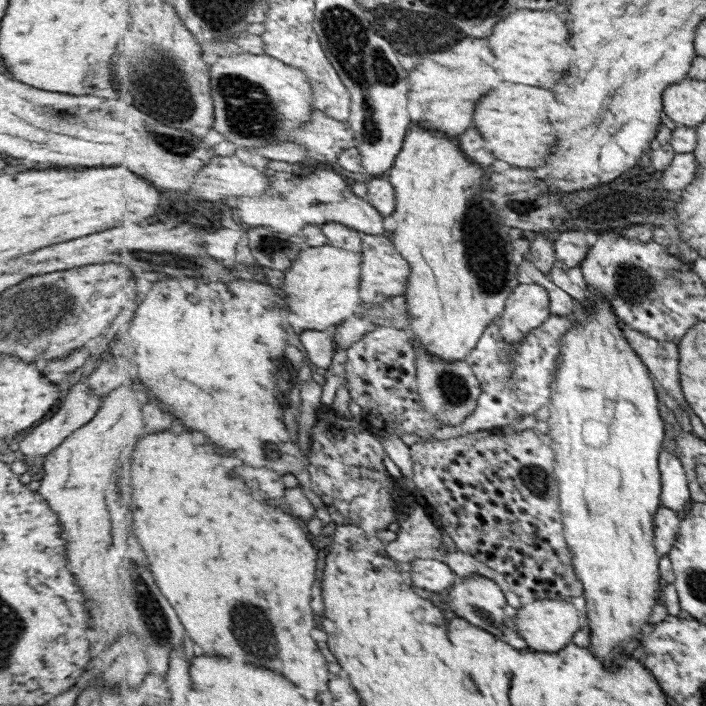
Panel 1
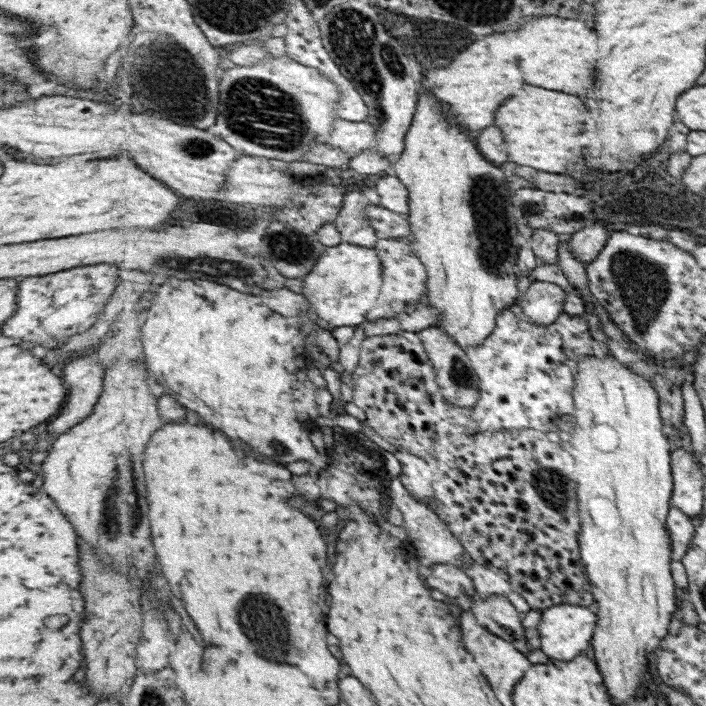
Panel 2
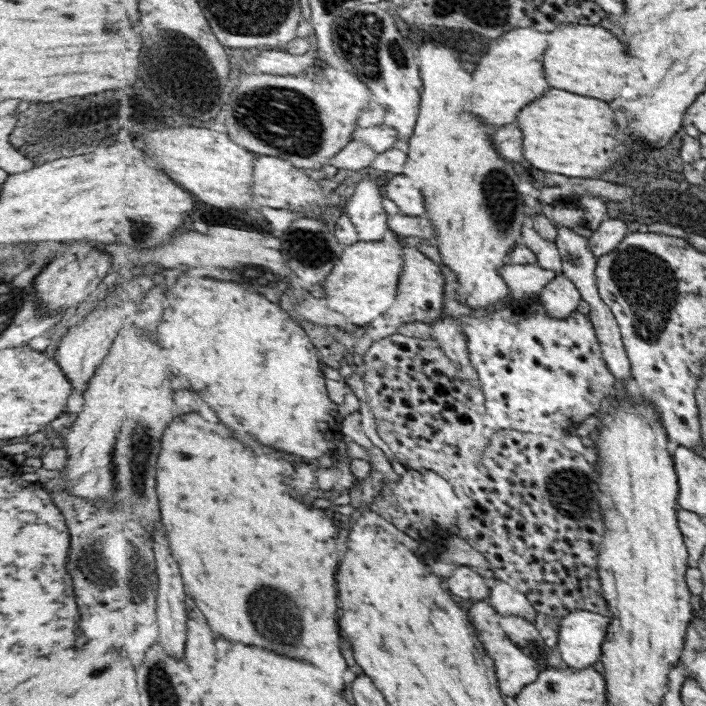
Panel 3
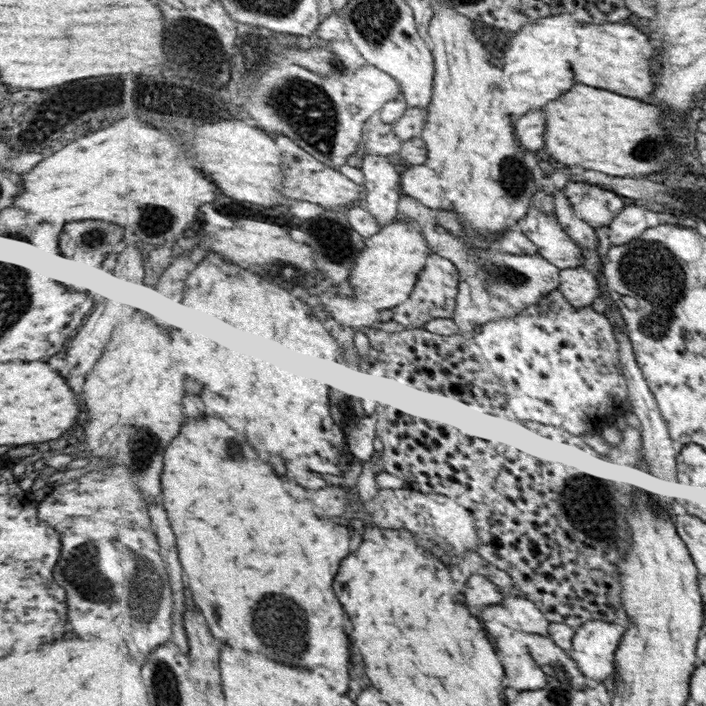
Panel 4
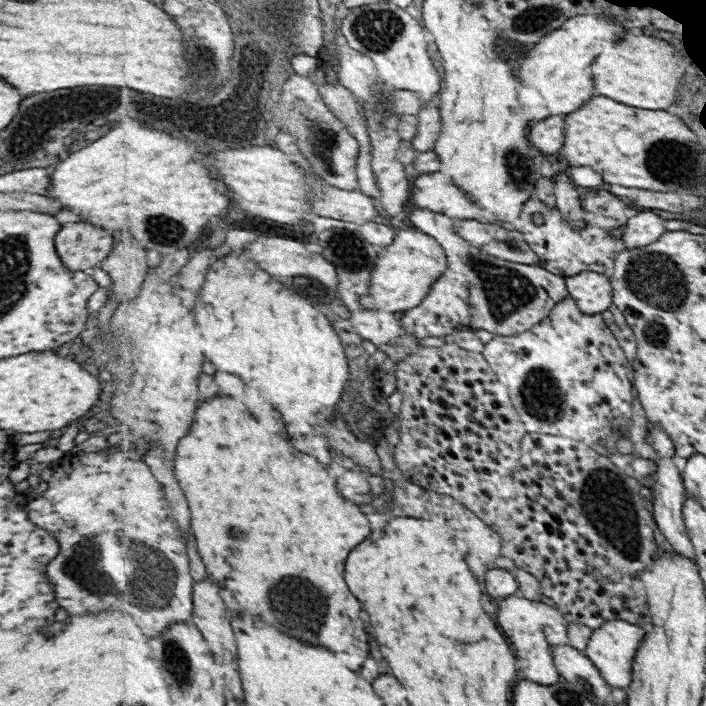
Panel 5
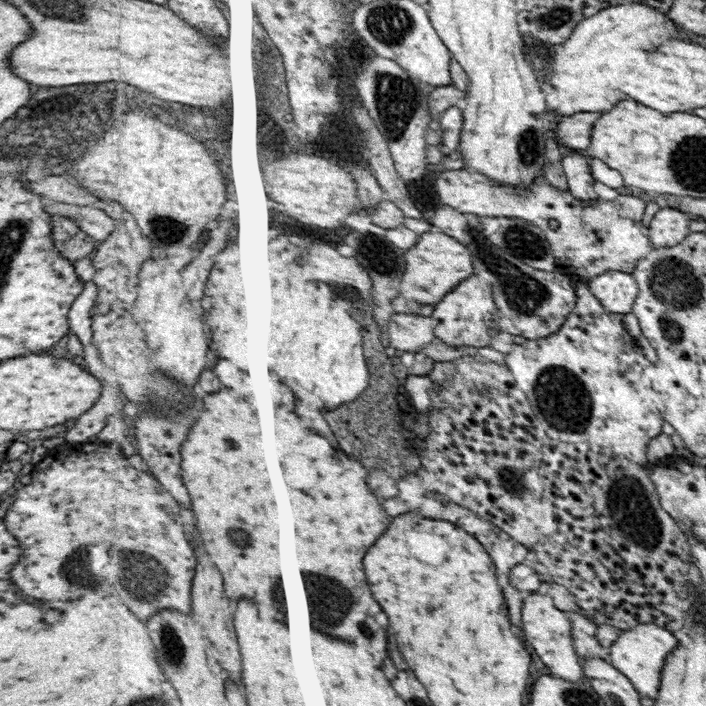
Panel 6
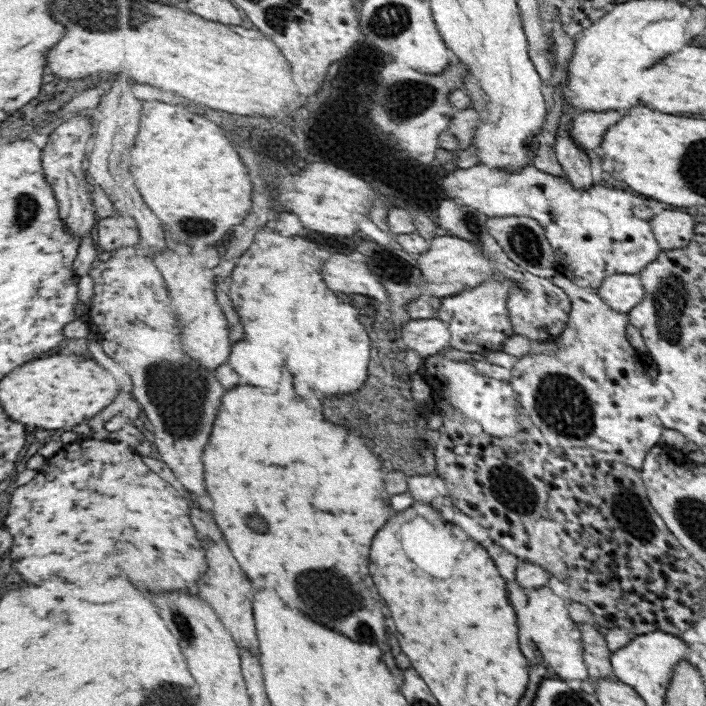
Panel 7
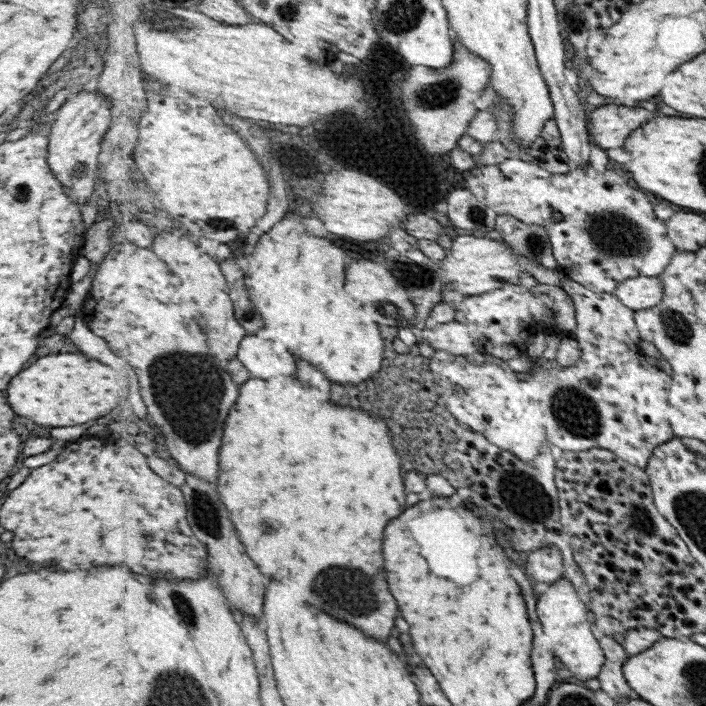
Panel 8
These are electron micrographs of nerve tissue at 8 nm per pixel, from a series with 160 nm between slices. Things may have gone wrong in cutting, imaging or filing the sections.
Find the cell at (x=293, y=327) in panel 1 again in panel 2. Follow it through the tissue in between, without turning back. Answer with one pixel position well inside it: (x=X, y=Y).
(x=346, y=283)

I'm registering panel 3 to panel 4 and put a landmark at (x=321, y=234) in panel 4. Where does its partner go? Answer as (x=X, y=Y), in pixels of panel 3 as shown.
(x=318, y=243)

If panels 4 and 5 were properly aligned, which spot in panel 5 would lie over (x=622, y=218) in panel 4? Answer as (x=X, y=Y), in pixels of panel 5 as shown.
(x=620, y=225)

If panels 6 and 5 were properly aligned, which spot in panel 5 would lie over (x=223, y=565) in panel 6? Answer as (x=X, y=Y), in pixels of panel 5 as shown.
(x=231, y=564)

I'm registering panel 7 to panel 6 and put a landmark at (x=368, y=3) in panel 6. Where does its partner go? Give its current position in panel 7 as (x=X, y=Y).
(x=360, y=4)

